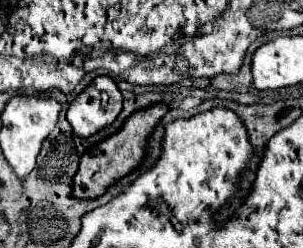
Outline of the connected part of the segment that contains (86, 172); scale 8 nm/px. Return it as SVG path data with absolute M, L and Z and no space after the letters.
M151 105L143 111L135 111L127 121L125 125L121 127L121 131L113 133L111 137L103 139L101 143L97 143L95 147L87 149L85 155L81 157L79 161L79 171L75 173L75 179L73 179L73 191L75 195L79 195L81 199L95 199L99 195L103 195L103 191L113 185L113 181L121 179L123 175L127 175L131 169L135 169L143 155L145 155L145 143L147 143L147 137L151 135L153 127L159 123L159 119L167 113L167 105Z

